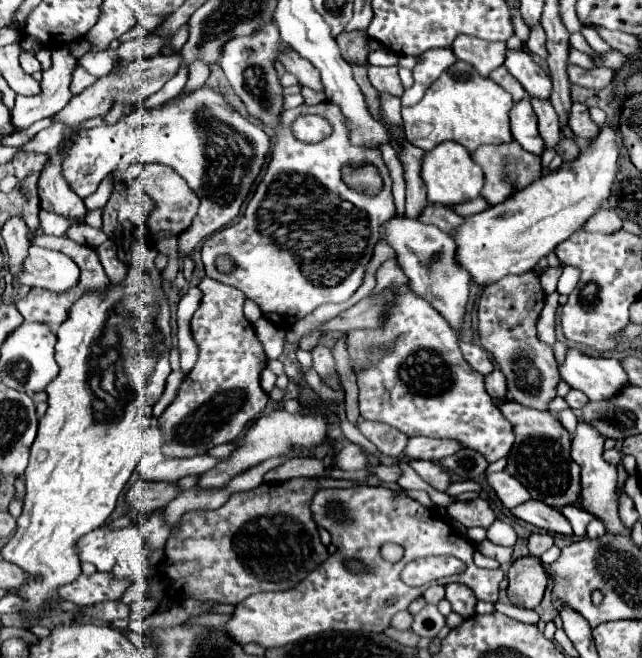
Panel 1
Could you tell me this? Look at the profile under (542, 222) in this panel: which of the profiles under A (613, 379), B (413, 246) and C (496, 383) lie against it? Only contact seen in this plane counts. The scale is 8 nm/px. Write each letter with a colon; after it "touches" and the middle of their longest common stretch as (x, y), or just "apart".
A: apart
B: touches (455, 258)
C: apart

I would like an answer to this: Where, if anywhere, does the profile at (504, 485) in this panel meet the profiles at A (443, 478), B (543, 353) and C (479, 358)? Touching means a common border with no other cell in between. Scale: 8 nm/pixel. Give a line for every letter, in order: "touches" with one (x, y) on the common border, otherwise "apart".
A: apart
B: apart
C: apart

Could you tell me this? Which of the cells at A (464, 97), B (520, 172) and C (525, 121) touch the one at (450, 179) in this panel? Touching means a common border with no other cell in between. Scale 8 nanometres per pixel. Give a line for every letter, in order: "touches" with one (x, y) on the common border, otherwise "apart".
A: touches (453, 141)
B: touches (482, 170)
C: apart

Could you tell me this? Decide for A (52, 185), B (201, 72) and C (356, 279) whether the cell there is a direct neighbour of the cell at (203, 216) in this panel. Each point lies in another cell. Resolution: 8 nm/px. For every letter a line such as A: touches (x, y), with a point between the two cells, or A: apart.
A: touches (66, 179)
B: touches (193, 89)
C: touches (228, 224)

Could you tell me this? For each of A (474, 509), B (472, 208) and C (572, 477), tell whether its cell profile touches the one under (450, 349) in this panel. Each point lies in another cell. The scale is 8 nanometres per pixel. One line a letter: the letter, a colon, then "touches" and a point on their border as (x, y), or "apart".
A: apart
B: apart
C: touches (511, 427)

